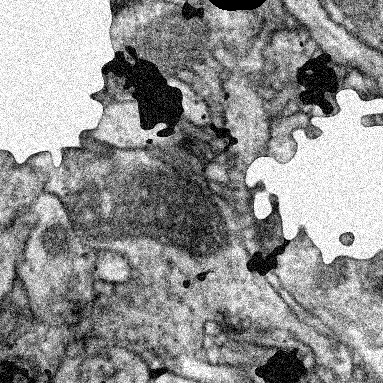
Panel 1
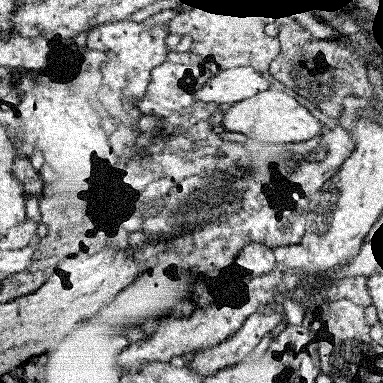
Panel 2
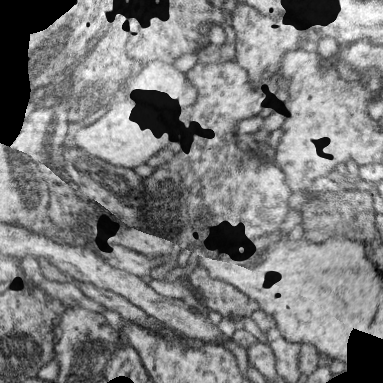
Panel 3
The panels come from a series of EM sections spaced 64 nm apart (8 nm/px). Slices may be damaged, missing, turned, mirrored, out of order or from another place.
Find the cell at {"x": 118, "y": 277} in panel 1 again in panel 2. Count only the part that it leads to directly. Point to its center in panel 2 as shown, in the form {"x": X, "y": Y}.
{"x": 257, "y": 259}

